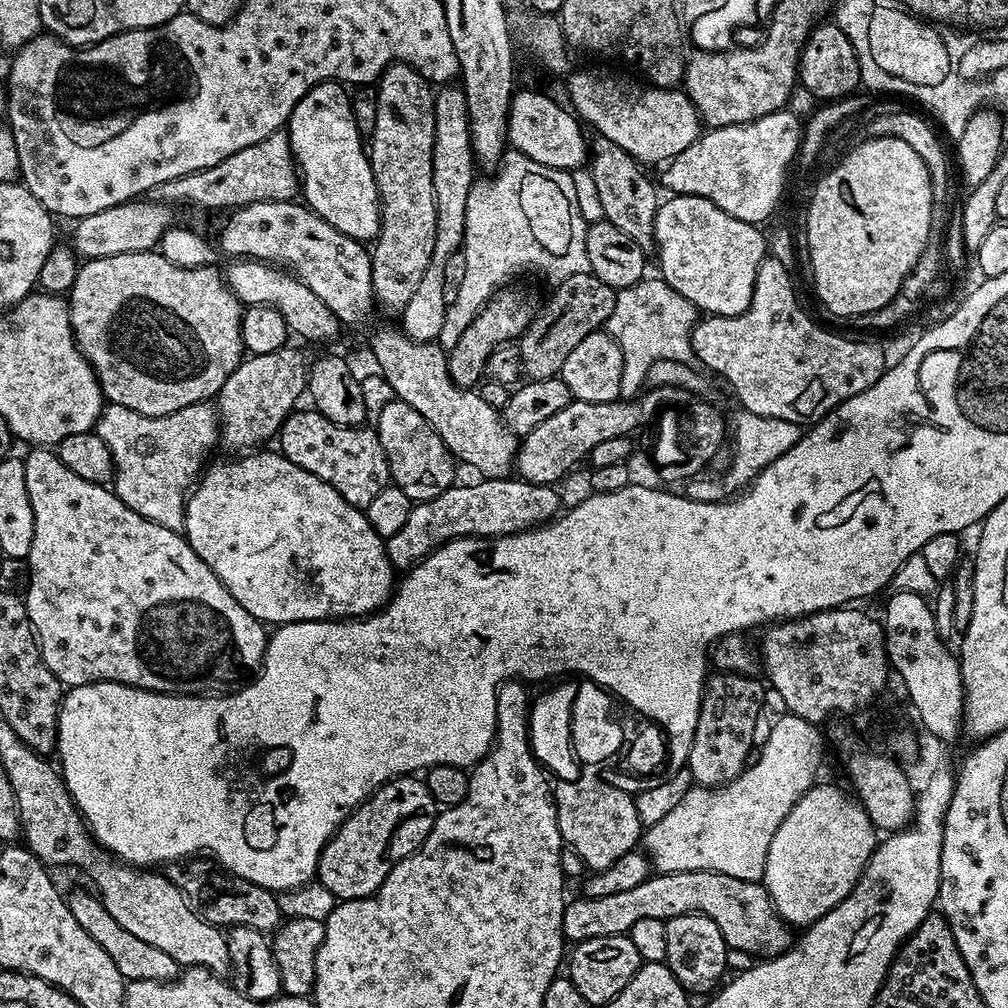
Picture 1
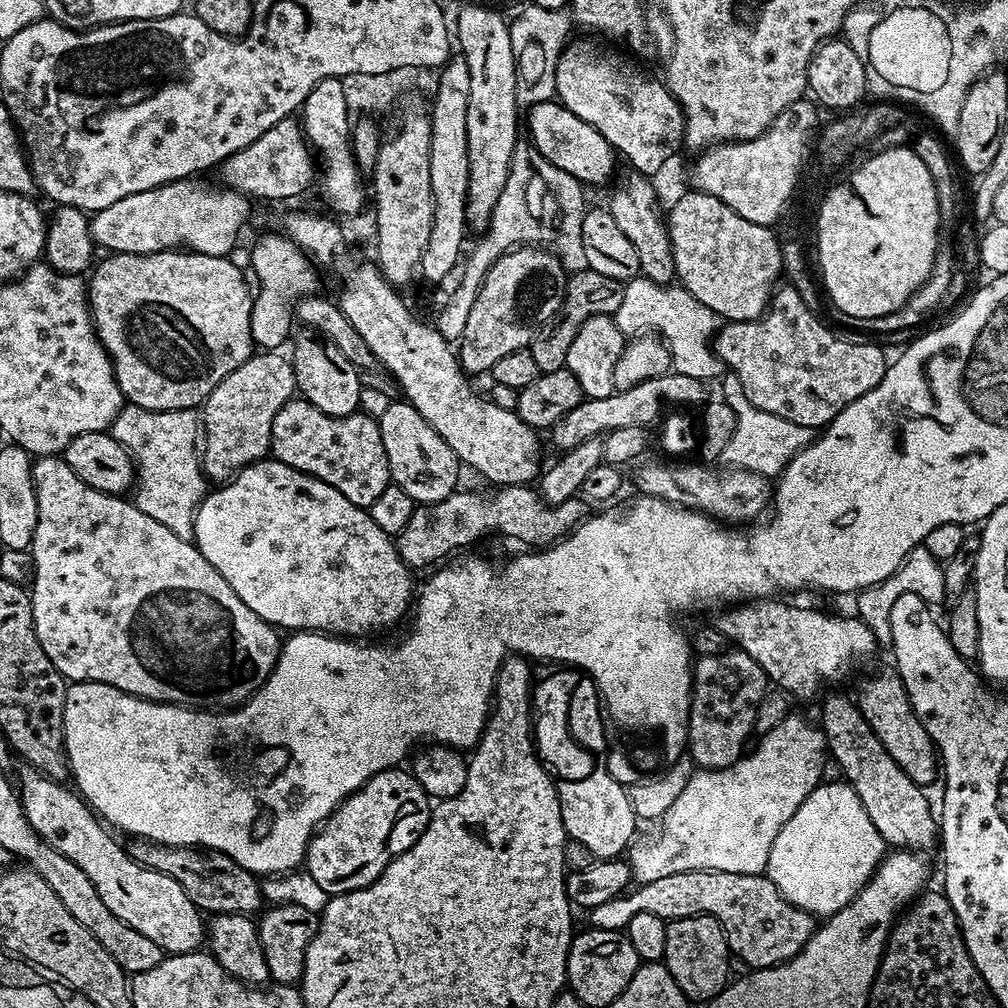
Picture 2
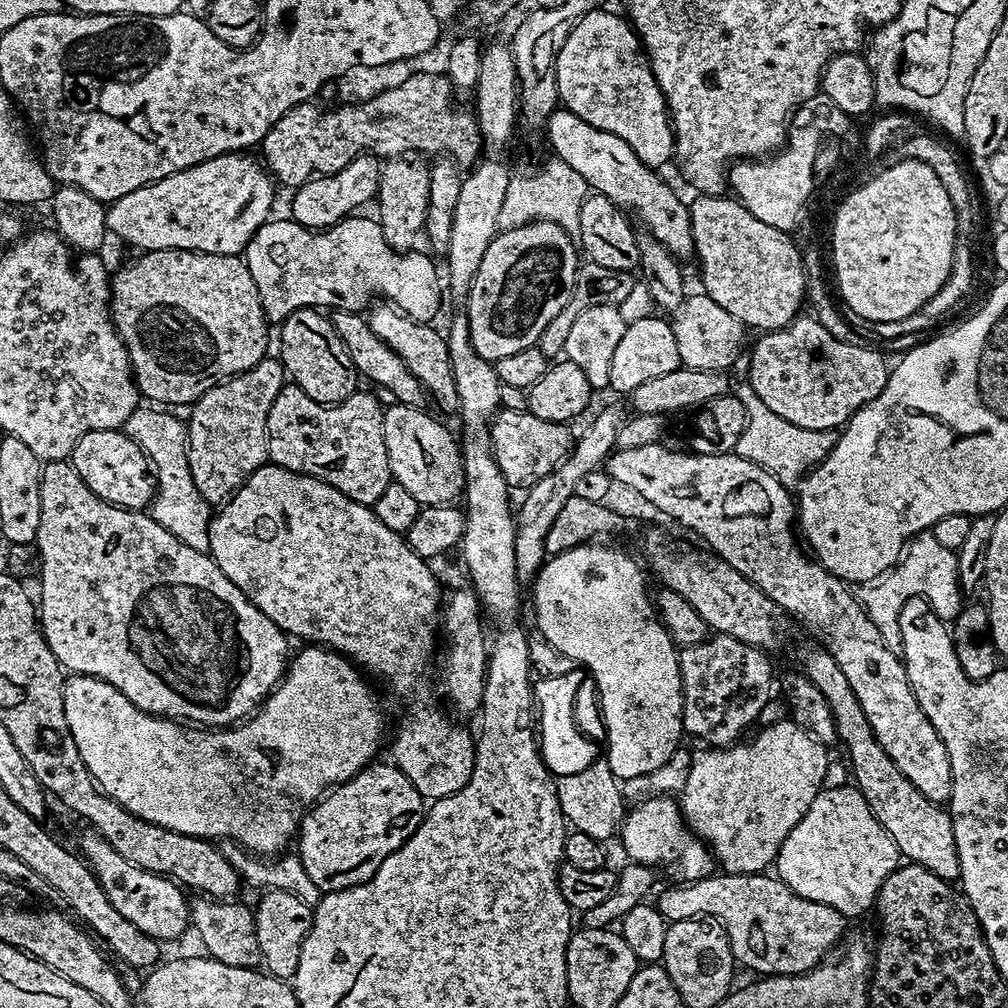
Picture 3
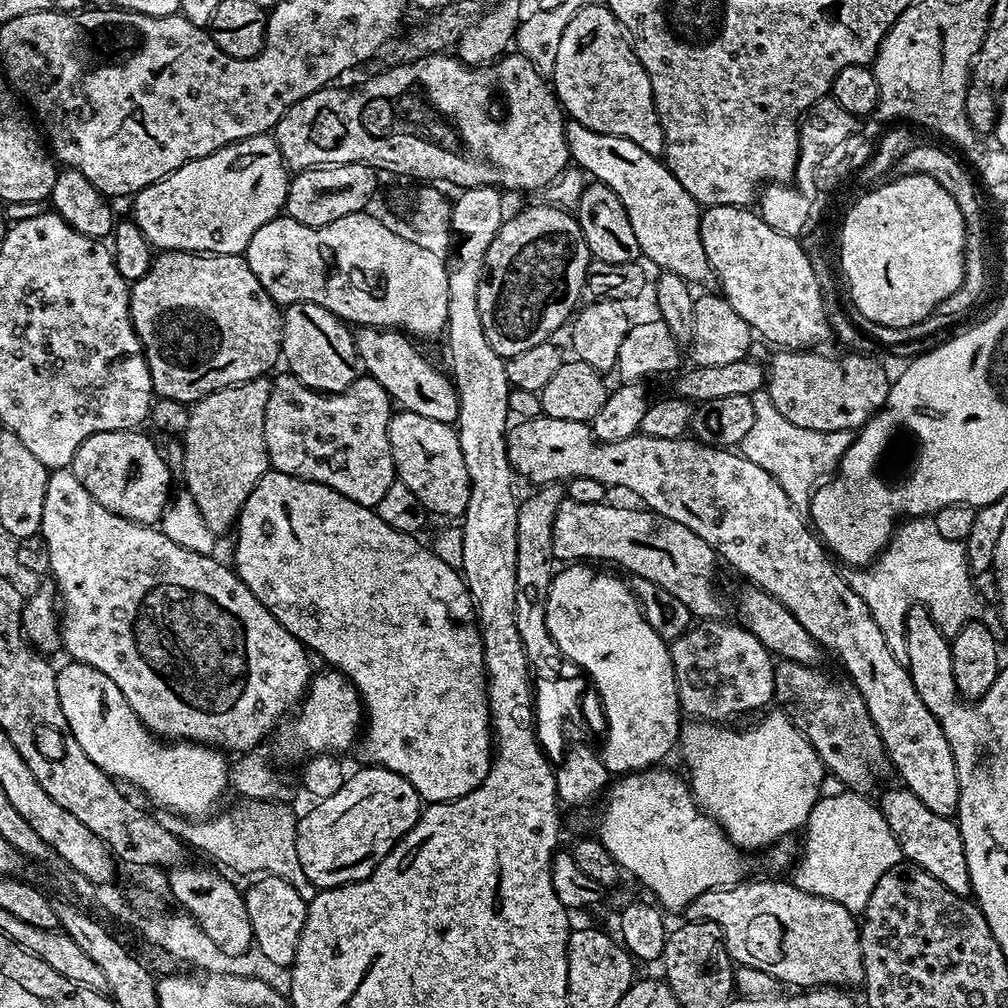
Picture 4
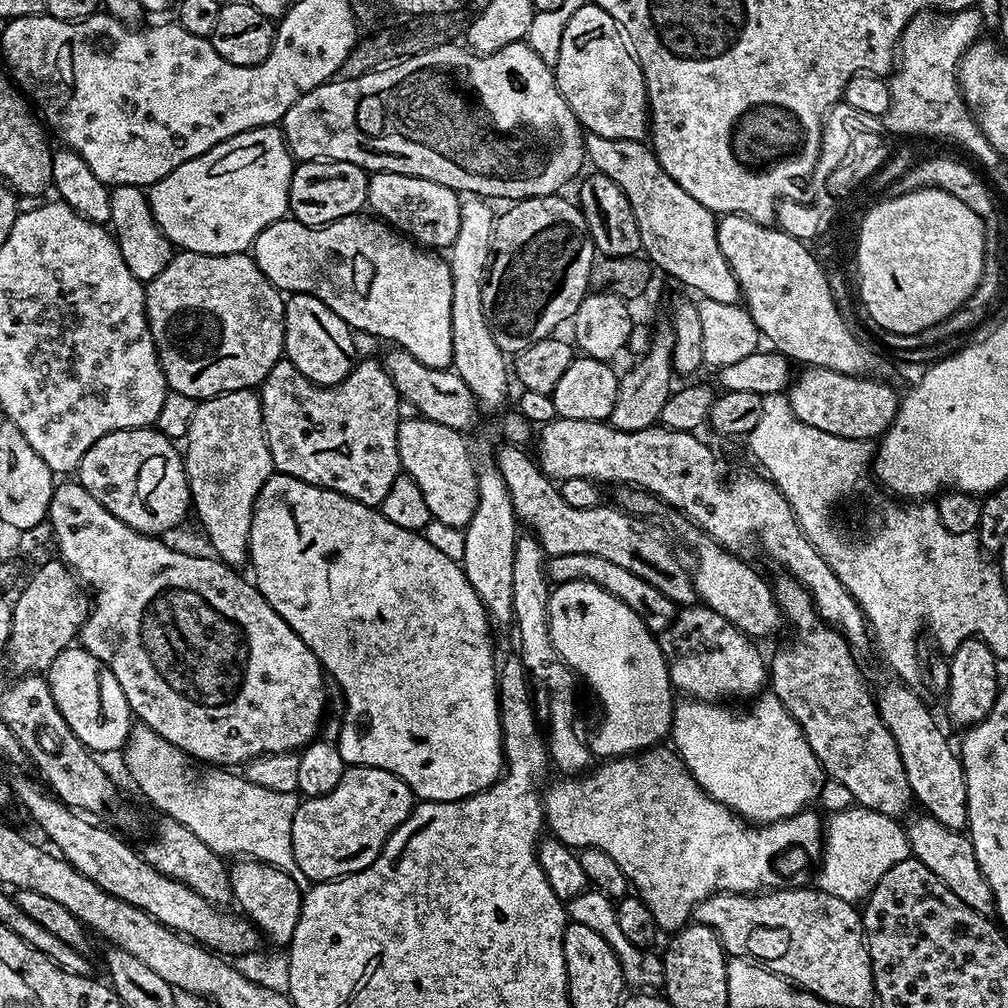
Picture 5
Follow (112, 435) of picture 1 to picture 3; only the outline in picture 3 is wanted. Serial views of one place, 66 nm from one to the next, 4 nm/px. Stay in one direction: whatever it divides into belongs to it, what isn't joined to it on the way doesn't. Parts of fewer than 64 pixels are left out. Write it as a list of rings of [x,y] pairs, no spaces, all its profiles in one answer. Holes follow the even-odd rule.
[[[137,406],[130,414],[130,418],[124,424],[122,431],[148,456],[148,461],[156,473],[156,495],[153,496],[150,505],[150,515],[162,530],[170,530],[178,542],[190,546],[190,550],[208,552],[210,546],[210,522],[212,521],[213,509],[198,494],[198,486],[194,486],[194,478],[190,474],[190,462],[188,461],[188,426],[183,419],[175,416],[175,411],[165,410],[160,406]]]

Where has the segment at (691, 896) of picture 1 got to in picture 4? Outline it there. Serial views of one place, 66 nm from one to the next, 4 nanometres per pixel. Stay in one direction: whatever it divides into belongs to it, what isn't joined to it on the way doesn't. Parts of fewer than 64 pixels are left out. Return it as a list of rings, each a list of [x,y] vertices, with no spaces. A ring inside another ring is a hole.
[[[745,879],[739,884],[712,888],[688,904],[688,920],[709,920],[722,930],[728,955],[737,965],[770,974],[773,981],[797,984],[800,990],[819,986],[856,986],[864,983],[864,963],[860,945],[860,926],[857,917],[846,906],[830,898],[822,898],[784,880]]]

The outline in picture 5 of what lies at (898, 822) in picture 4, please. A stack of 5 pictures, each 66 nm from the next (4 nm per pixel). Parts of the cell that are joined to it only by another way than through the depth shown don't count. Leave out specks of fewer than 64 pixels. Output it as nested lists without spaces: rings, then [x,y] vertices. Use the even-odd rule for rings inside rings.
[[[920,814],[917,820],[911,820],[906,824],[911,855],[923,862],[938,879],[946,882],[946,886],[954,890],[954,894],[958,894],[962,902],[966,902],[966,906],[970,906],[975,912],[991,913],[994,908],[992,891],[978,866],[974,846],[967,835],[955,828],[942,826],[942,822],[927,814]]]

